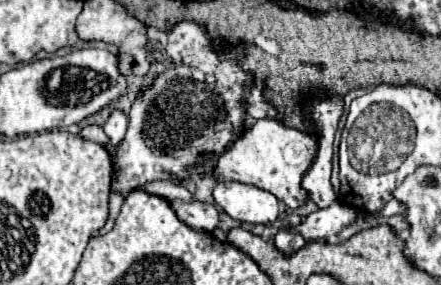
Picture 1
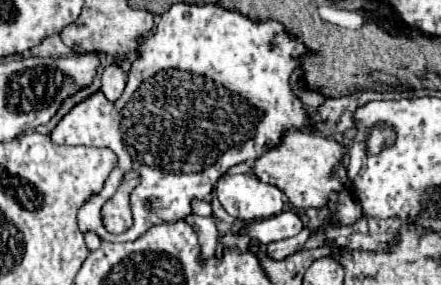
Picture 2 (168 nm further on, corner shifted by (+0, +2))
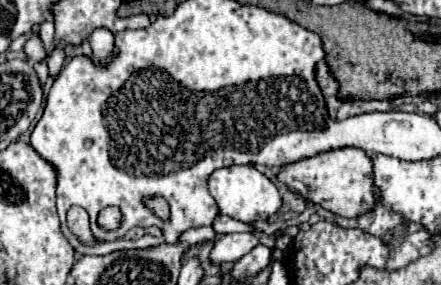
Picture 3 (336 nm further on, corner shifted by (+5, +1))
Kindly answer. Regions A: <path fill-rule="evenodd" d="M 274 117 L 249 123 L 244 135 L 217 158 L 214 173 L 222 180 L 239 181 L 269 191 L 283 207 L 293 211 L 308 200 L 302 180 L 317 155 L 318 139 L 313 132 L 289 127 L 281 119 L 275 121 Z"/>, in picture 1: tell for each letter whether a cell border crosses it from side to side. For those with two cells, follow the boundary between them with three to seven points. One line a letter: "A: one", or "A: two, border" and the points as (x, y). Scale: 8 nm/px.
A: one

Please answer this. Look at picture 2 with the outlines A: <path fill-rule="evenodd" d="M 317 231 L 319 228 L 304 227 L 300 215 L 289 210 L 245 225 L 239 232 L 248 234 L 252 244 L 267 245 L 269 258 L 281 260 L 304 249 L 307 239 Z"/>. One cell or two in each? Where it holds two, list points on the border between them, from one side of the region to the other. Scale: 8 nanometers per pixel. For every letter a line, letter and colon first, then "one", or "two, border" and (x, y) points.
A: two, border (303, 226), (296, 234), (275, 240), (267, 245)

